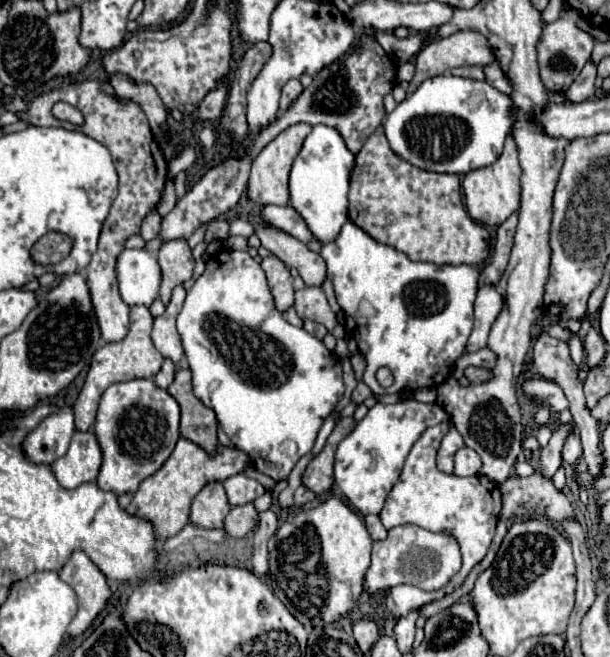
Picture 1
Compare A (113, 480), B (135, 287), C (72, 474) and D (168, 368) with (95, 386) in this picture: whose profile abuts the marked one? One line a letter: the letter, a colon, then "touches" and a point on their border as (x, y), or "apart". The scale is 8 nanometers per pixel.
A: touches (111, 385)
B: touches (140, 305)
C: touches (83, 431)
D: touches (159, 369)

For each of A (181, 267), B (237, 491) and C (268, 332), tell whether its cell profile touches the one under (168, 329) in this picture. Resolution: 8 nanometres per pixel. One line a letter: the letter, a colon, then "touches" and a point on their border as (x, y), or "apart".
A: touches (171, 293)
B: apart
C: touches (177, 329)

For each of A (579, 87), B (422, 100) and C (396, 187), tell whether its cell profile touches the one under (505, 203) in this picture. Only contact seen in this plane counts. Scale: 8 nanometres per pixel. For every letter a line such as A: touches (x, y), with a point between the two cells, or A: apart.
A: apart
B: touches (492, 162)
C: touches (466, 208)

